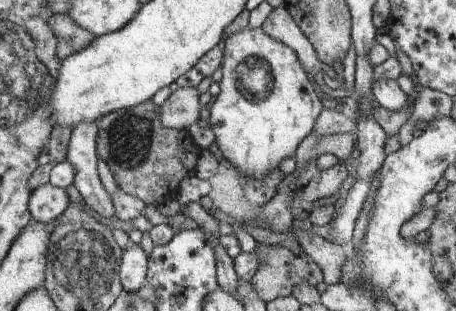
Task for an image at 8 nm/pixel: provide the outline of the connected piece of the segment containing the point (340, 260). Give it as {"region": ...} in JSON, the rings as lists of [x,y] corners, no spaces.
{"region":[[[297,232],[296,237],[303,253],[314,259],[324,272],[324,282],[328,286],[340,283],[342,266],[348,258],[347,247],[327,241],[314,233]]]}

